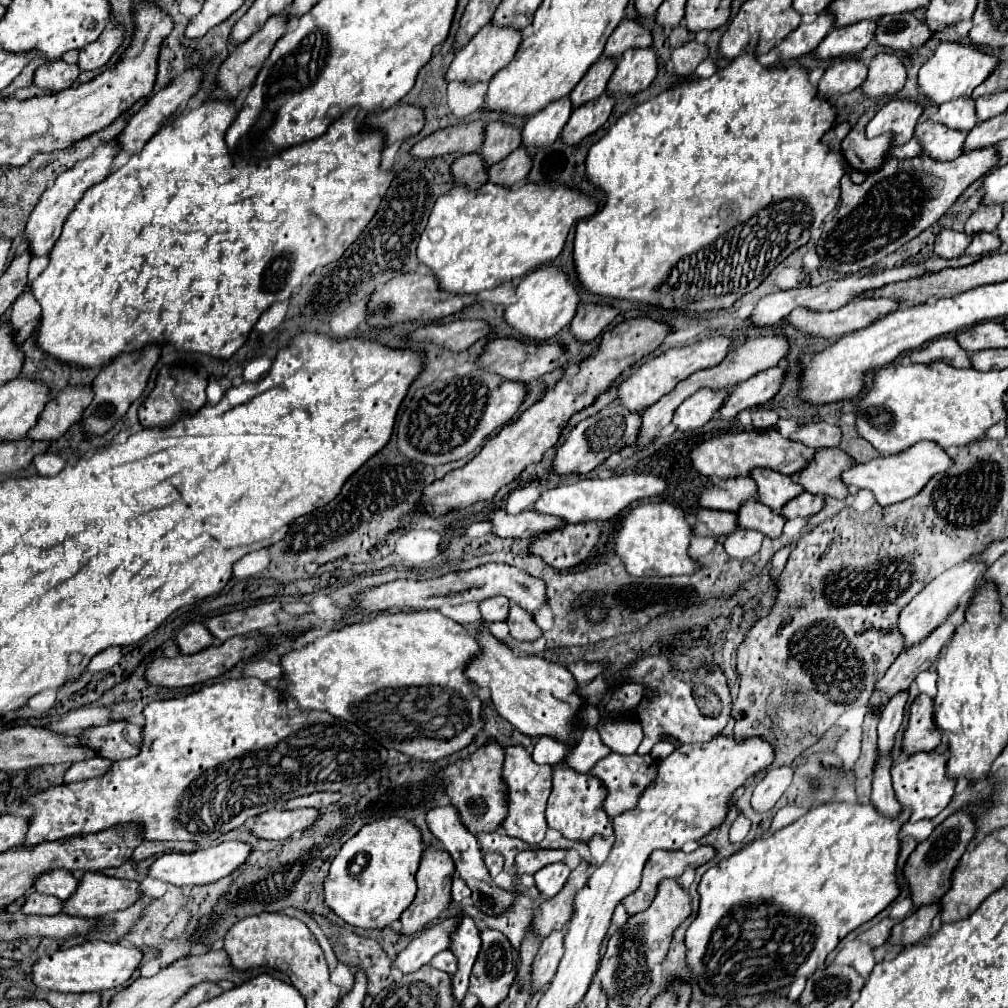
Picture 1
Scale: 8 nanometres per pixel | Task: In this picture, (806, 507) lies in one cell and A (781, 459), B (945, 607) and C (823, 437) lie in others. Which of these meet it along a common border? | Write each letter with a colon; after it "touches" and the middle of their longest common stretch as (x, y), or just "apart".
A: apart
B: apart
C: apart

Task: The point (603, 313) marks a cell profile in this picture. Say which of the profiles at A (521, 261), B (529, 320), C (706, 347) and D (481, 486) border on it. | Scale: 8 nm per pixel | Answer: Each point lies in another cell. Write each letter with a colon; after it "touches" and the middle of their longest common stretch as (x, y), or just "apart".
A: apart
B: touches (573, 317)
C: apart
D: touches (602, 332)

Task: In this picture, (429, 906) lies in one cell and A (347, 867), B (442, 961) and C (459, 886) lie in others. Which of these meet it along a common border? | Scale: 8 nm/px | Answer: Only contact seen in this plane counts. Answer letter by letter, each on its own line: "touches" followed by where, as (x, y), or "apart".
A: touches (415, 884)
B: apart
C: touches (451, 886)

